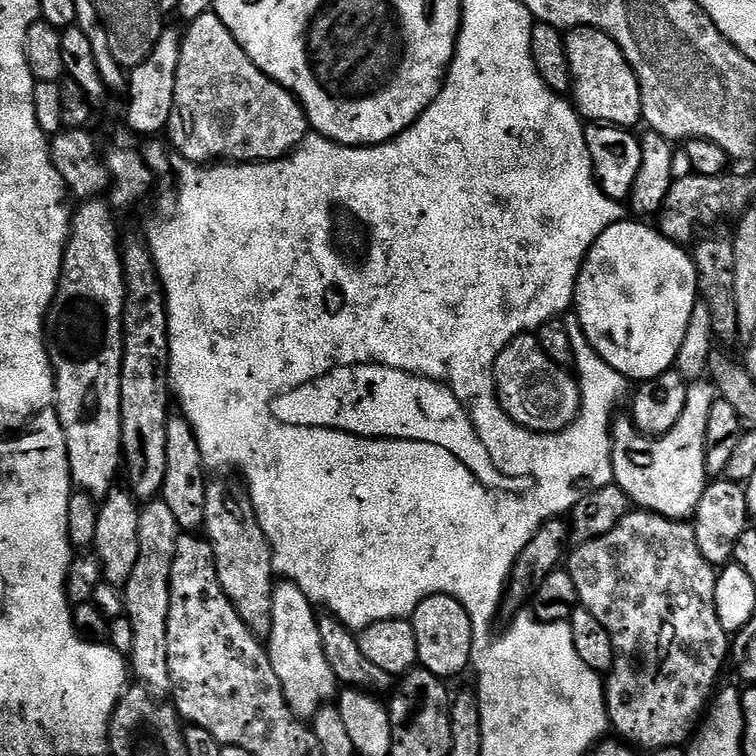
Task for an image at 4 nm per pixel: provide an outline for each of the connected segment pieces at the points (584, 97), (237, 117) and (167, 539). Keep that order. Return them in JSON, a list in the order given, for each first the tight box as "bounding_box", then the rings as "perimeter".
[{"bounding_box":[564,26,644,130],"perimeter":[[[577,26],[565,35],[564,45],[566,46],[566,54],[568,55],[568,61],[570,62],[570,74],[572,75],[572,86],[570,89],[571,95],[576,95],[576,100],[574,99],[575,107],[578,109],[581,117],[588,122],[599,122],[601,124],[614,124],[618,128],[626,128],[629,130],[635,129],[635,124],[638,125],[642,120],[642,113],[644,107],[642,106],[642,98],[640,97],[640,83],[638,78],[634,74],[634,70],[628,65],[628,59],[622,54],[622,50],[610,37],[605,34],[605,32],[600,32],[596,28],[586,28],[583,26]]]},{"bounding_box":[166,11,310,166],"perimeter":[[[215,11],[194,18],[185,28],[188,29],[182,32],[178,74],[174,82],[174,106],[166,129],[171,147],[190,162],[205,166],[213,162],[283,160],[288,153],[296,151],[310,134],[308,116],[299,98],[254,66],[246,50],[238,46],[234,34],[226,30]]]},{"bounding_box":[122,498,182,698],"perimeter":[[[162,498],[145,503],[140,508],[138,522],[138,562],[128,584],[122,588],[124,611],[133,626],[130,672],[157,698],[167,697],[172,691],[166,626],[170,614],[170,570],[174,566],[174,550],[180,535],[182,529]]]}]

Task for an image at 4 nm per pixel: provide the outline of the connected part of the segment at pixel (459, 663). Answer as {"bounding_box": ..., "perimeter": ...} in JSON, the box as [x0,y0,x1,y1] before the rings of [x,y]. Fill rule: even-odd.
{"bounding_box":[412,596,472,678],"perimeter":[[[428,596],[412,611],[414,638],[418,638],[418,664],[421,669],[441,678],[469,671],[472,662],[472,623],[466,610],[449,596]]]}

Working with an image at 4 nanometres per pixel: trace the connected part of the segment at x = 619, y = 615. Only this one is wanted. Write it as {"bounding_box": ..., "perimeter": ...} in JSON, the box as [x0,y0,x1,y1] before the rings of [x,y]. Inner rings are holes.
{"bounding_box":[566,510,730,749],"perimeter":[[[633,510],[610,534],[577,543],[567,557],[566,571],[574,578],[574,586],[578,586],[581,605],[606,626],[614,646],[616,661],[606,676],[611,731],[637,749],[683,745],[693,735],[710,697],[717,691],[716,679],[724,668],[724,659],[730,656],[730,636],[716,613],[718,572],[702,554],[692,524]]]}

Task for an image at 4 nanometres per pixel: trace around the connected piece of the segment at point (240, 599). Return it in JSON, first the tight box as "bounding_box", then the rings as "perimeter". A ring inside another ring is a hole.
{"bounding_box":[203,475,272,638],"perimeter":[[[231,475],[221,476],[224,476],[221,480],[213,479],[206,490],[206,518],[203,531],[208,543],[212,545],[218,582],[226,598],[230,598],[234,610],[238,610],[238,618],[246,622],[252,633],[267,638],[272,625],[272,547],[258,522],[247,487],[239,479],[231,480],[228,477]]]}

